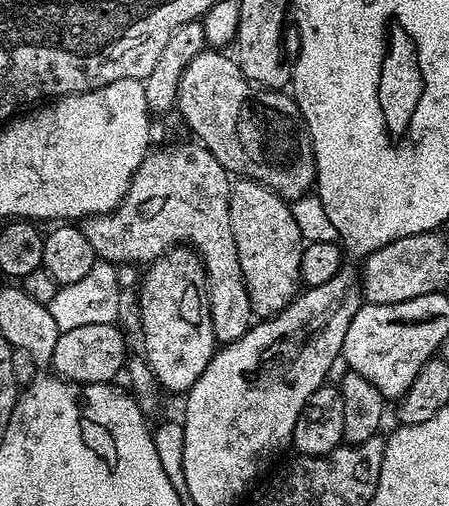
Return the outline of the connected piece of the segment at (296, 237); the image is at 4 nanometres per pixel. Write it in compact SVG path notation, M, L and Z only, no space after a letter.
M237 179L229 190L229 210L231 229L235 231L235 247L239 247L239 267L243 267L243 283L251 299L251 307L258 318L270 318L288 307L290 301L299 293L301 285L301 251L303 240L295 221L290 202L270 191L266 185L257 181Z

